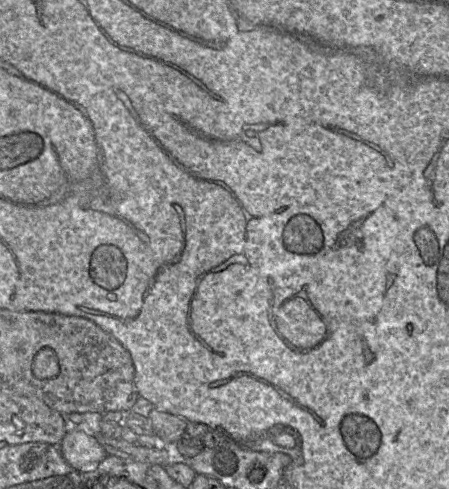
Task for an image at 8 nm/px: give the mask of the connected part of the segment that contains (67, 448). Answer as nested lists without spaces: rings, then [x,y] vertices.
[[[69,427],[58,447],[67,463],[77,471],[95,469],[108,455],[93,435],[77,427]]]

